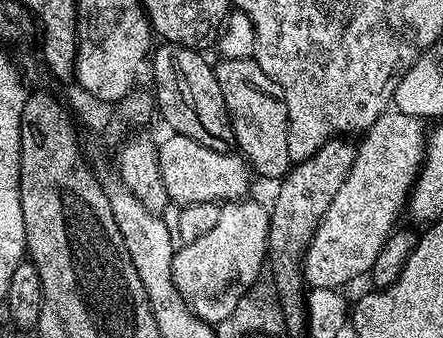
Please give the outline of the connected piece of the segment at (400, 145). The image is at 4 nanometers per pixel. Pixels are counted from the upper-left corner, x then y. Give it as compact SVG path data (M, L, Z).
M390 109L384 111L376 121L364 132L362 143L357 148L355 165L351 165L351 173L347 173L347 181L335 193L335 201L331 201L323 221L309 243L309 249L303 256L303 274L310 288L332 287L344 288L344 283L352 279L368 276L371 265L375 265L375 257L379 257L379 249L383 249L383 241L392 235L398 226L397 218L406 210L413 184L421 173L421 164L425 162L425 145L427 127L424 122L407 113Z

